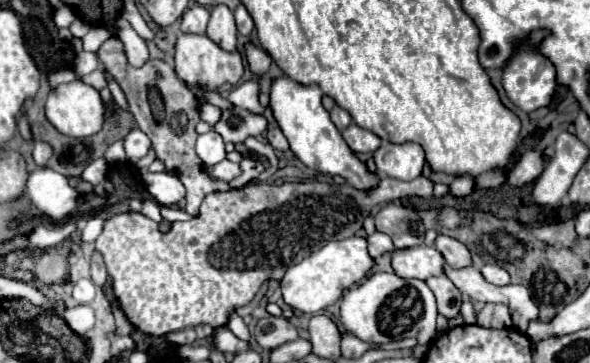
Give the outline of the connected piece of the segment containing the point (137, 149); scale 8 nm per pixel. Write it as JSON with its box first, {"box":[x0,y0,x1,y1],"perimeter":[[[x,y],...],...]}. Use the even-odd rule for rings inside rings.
{"box":[123,127,151,163],"perimeter":[[[133,127],[133,129],[123,137],[123,149],[125,149],[125,153],[127,153],[129,163],[137,163],[141,157],[145,157],[147,151],[149,151],[149,147],[151,147],[149,137],[147,137],[141,129],[137,129],[137,127]]]}

